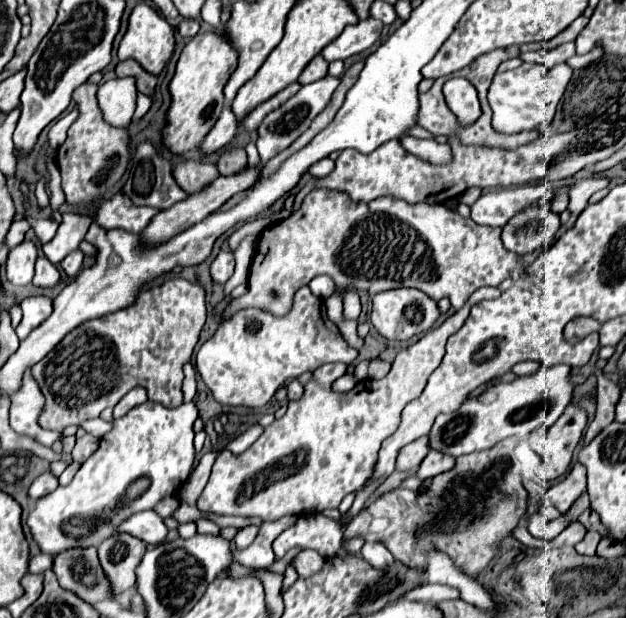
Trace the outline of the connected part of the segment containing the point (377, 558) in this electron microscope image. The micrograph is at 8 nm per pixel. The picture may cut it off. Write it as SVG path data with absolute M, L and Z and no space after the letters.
M383 542L365 543L361 549L361 554L365 559L369 559L371 566L383 570L395 562L393 554L383 546Z

